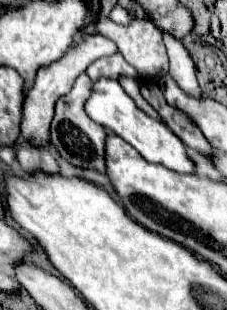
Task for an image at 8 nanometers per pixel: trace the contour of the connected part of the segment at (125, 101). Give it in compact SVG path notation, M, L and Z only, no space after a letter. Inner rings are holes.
M101 77L101 79L93 81L93 93L85 103L85 113L95 123L107 127L109 131L113 131L115 135L125 139L129 145L133 145L145 161L165 165L167 169L173 169L177 173L193 173L193 161L189 159L187 149L181 143L181 139L165 123L155 121L147 113L143 113L115 79Z

